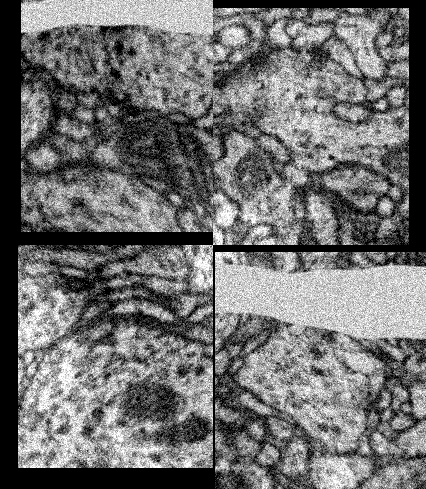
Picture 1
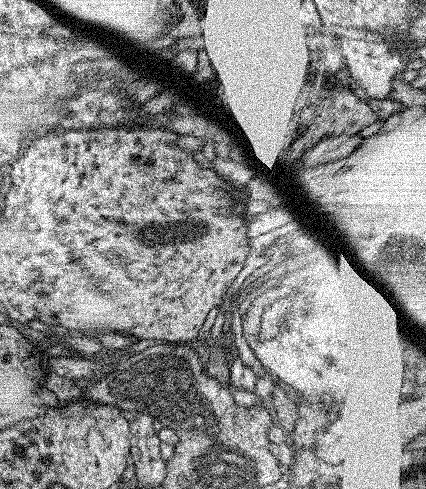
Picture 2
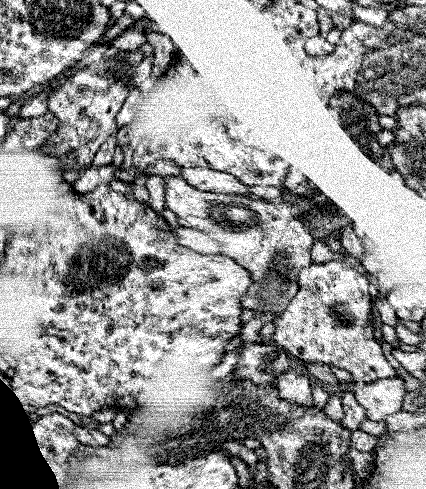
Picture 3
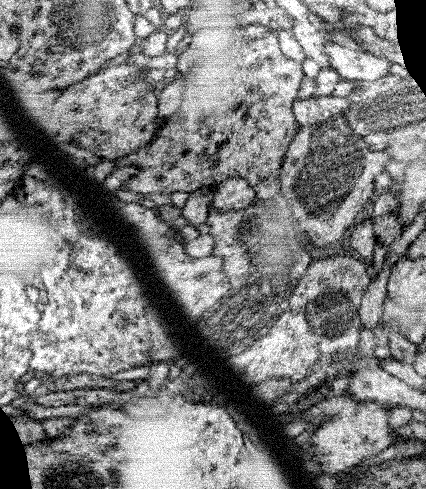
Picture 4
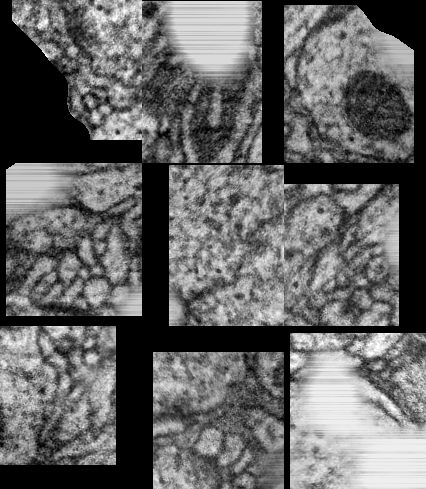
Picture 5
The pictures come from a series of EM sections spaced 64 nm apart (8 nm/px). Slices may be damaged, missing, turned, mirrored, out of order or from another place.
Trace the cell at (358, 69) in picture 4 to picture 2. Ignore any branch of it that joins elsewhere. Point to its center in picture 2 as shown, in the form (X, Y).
(373, 65)

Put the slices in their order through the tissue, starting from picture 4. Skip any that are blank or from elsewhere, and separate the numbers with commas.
4, 3, 1, 2, 5

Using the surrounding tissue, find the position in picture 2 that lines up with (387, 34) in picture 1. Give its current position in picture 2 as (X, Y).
(411, 66)

